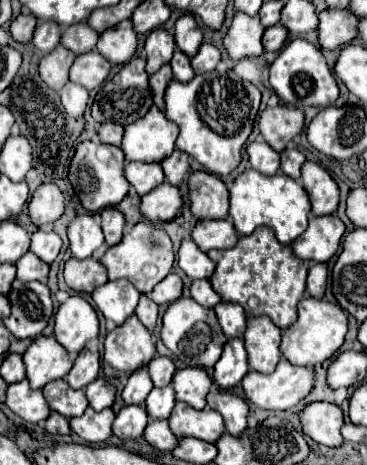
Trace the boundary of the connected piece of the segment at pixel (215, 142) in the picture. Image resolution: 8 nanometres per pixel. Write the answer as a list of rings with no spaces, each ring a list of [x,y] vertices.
[[[218,71],[196,75],[182,83],[172,79],[166,89],[166,117],[180,127],[176,147],[190,153],[208,173],[228,175],[242,159],[242,147],[252,133],[260,107],[260,89],[236,77],[236,73],[220,75]]]

